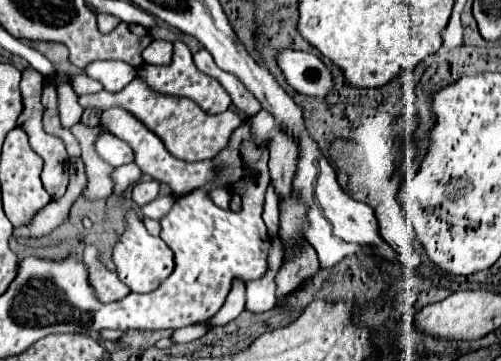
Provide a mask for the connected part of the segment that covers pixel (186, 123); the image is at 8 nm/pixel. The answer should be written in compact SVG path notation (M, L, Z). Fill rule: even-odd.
M135 77L121 93L109 93L109 91L99 91L93 95L79 95L79 105L81 107L97 107L97 109L109 109L113 105L121 105L129 113L133 113L141 123L147 125L165 145L165 149L187 163L197 163L197 161L207 161L215 159L231 139L231 133L241 125L241 119L235 111L227 109L219 115L209 115L205 113L193 99L185 97L175 97L175 95L163 95L147 87L147 83L141 77Z

